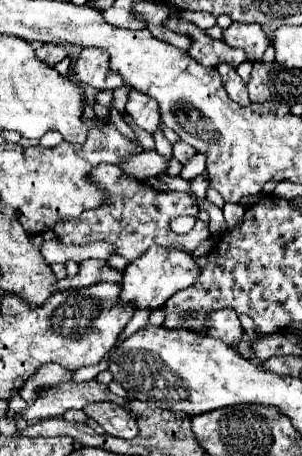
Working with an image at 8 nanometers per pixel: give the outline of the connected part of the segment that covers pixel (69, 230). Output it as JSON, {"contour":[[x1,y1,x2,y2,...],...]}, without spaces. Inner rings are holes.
{"contour":[[100,165,92,171,92,179,112,197,108,205,102,205,98,209,84,211,78,219,68,219,60,225,56,225,54,233,64,241,64,243,74,243,74,245,86,245,90,241,110,241,116,247,116,253,126,257,128,261,134,261,140,257,150,245,182,245,186,251,194,251,204,239,210,237,208,225,204,221,196,221,194,229,186,235,178,235,170,229,170,221,178,215,192,215,196,217,198,213,198,201,190,197,190,193,182,191,170,191,162,193,152,187,148,187,142,181,130,179,118,165],[192,205,192,213,190,213],[156,209,156,211,154,211]]}

